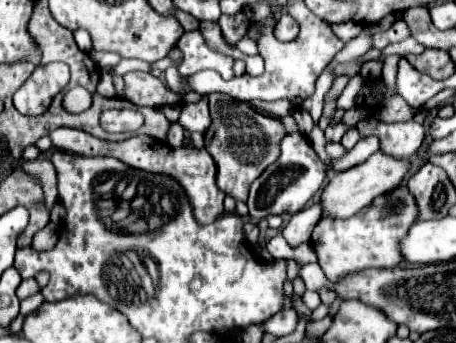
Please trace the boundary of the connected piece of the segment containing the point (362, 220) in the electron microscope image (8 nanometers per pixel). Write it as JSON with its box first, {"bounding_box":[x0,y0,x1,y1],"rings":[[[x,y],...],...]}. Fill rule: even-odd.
{"bounding_box":[312,187,418,281],"rings":[[[398,187],[386,195],[376,197],[366,209],[346,221],[322,219],[312,233],[312,247],[322,271],[330,281],[336,281],[346,273],[356,273],[370,267],[400,265],[402,255],[398,249],[398,241],[408,233],[410,225],[416,221],[416,215],[418,209],[414,197],[406,187]]]}

